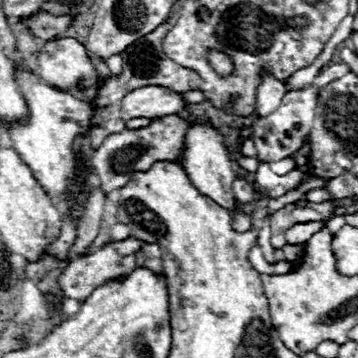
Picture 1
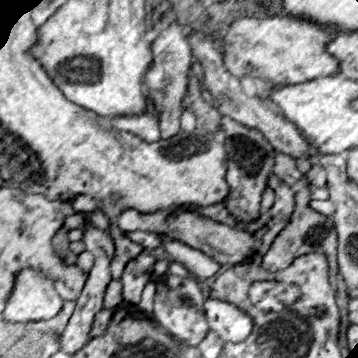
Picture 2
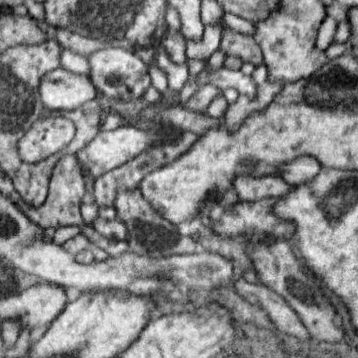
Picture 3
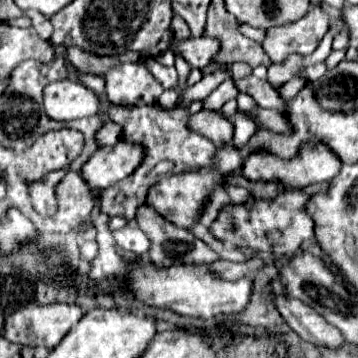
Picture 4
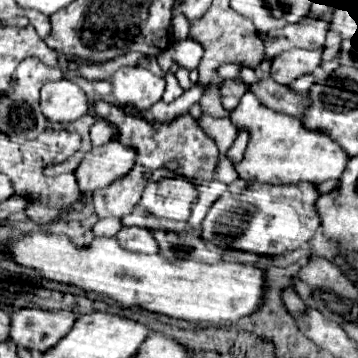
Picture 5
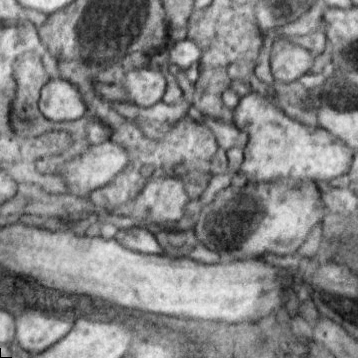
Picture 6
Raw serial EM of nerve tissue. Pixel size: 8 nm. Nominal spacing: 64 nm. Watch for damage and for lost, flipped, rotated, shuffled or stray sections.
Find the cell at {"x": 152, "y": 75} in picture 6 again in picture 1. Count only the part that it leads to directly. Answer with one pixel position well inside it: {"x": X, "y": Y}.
{"x": 280, "y": 134}

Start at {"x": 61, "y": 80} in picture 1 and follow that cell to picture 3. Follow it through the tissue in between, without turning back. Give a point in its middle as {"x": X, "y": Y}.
{"x": 38, "y": 306}

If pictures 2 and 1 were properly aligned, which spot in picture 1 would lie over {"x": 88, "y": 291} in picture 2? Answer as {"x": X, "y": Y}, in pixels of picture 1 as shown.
{"x": 321, "y": 215}

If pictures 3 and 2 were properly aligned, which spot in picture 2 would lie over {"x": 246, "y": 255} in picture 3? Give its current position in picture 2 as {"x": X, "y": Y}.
{"x": 185, "y": 82}

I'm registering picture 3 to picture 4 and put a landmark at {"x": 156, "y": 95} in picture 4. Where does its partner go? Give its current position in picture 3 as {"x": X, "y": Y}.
{"x": 147, "y": 87}

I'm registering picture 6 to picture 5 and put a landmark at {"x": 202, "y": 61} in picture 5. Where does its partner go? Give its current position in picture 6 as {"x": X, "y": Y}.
{"x": 202, "y": 61}

